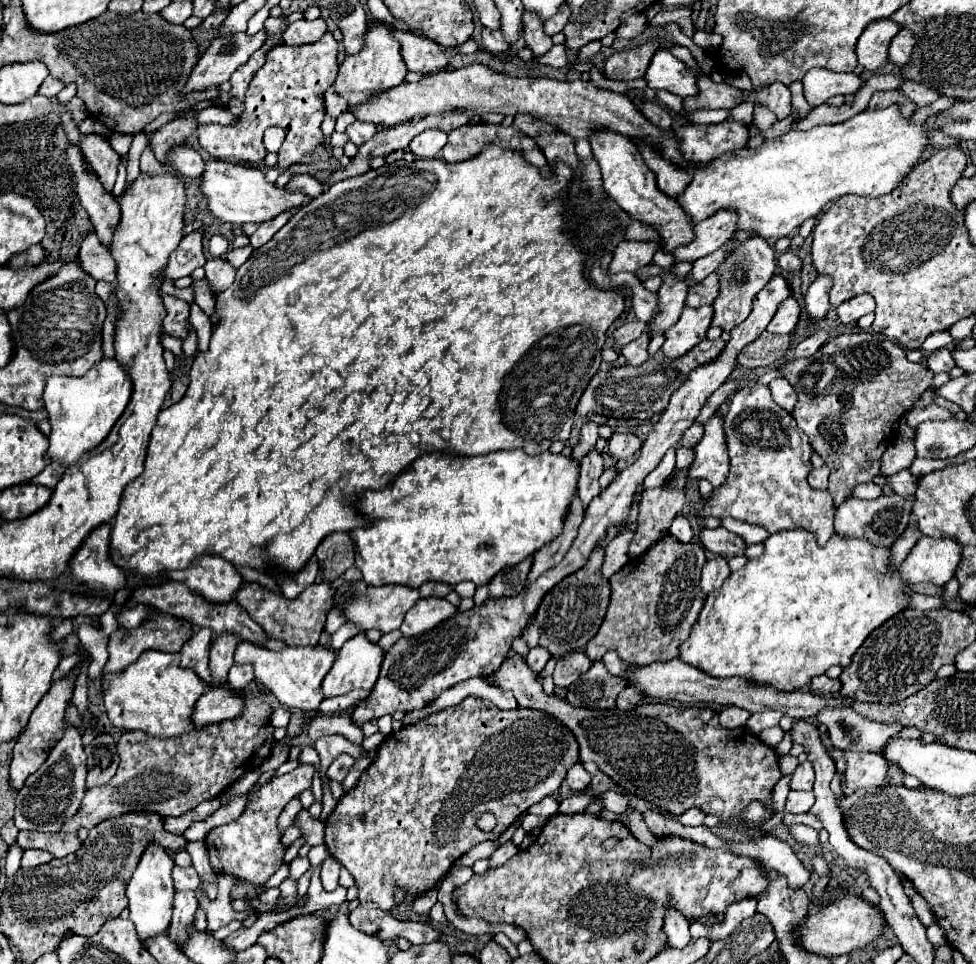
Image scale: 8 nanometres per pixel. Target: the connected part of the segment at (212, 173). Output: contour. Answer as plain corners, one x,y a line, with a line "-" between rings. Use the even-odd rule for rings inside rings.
222,158
208,160
204,164
204,172
200,176
200,192
208,198
208,210
222,222
230,222
242,226
246,222
266,222
276,218
276,214
298,208
304,202
304,194
290,194
284,188
276,188
274,184
264,180
264,172
250,164
228,162

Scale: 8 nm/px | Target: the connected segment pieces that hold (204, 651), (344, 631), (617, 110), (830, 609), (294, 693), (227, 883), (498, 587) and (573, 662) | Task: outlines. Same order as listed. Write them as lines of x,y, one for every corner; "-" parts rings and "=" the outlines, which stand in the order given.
200,628
180,650
180,656
182,656
180,664
184,668
192,668
206,684
210,684
210,670
208,670
210,640
212,640
212,632
208,628
=
344,624
342,628
338,628
338,630
330,636
330,644
332,644
334,648
342,648
342,644
344,644
346,640
350,640
352,636
356,636
356,628
352,628
350,624
=
470,64
458,70
446,70
434,76
426,76
416,84
400,84
386,92
384,96
376,96
376,100
368,100
368,104
360,104
360,108
348,108
358,120
372,122
382,128
392,128
396,124
410,122
414,118
424,118
428,114
444,114
448,110
462,112
468,116
482,116
488,112
500,112
508,116
528,114
532,118
550,122
554,128
562,130
572,138
588,138
594,128
608,128
618,134
634,138
642,138
652,142
680,166
686,166
676,152
676,140
672,140
672,130
656,130
640,110
624,96
608,90
596,88
592,82
560,82
550,78
512,78
500,72
494,72
482,64
=
800,528
776,532
768,538
768,548
762,556
748,560
742,570
726,578
720,590
706,596
690,636
680,644
678,658
712,678
738,676
780,692
800,690
830,666
848,666
866,636
898,610
906,608
908,596
902,592
904,582
898,572
888,572
888,556
890,552
886,548
872,548
866,540
836,534
832,542
818,546
816,538
=
238,642
234,650
234,662
236,664
252,664
256,678
286,706
286,708
298,708
298,710
316,710
320,702
324,700
320,692
322,678
332,668
336,660
336,650
328,646
298,646
298,648
286,648
282,652
272,652
264,646
256,646
252,642
=
218,874
218,898
209,900
202,895
199,901
199,907
206,912
207,930
215,932
220,928
230,924
232,920
240,918
240,914
236,914
232,910
232,902
230,902
230,888
234,886
236,878
230,874
=
530,556
530,560
524,560
512,568
504,568
504,572
500,572
500,576
496,576
496,580
492,580
492,584
486,584
484,588
476,590
474,604
480,606
490,596
502,598
502,596
520,594
524,590
524,582
526,582
526,576
530,572
530,566
532,566
532,556
=
584,650
570,652
570,654
562,656
558,660
558,664
556,664
556,670
554,670
554,676
552,676
554,678
554,684
560,686
560,688
568,688
590,666
592,666
592,660
588,658
588,654

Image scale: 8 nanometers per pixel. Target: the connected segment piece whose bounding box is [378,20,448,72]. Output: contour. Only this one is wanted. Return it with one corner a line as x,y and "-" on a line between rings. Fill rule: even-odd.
378,20
378,24
384,24
386,28
390,28
392,30
390,34
396,40
400,40
402,58
404,58
408,70
412,70
412,72
434,72
434,70
448,66
448,58
436,42
432,42
424,36
412,34
408,30
398,30
396,26
382,22
382,20

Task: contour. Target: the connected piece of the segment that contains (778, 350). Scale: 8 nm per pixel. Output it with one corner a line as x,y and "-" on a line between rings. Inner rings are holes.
766,330
762,332
760,338
746,344
746,348
738,352
736,366
742,366
742,368
770,366
782,360
782,356
790,350
792,340
794,340
792,334
772,334

